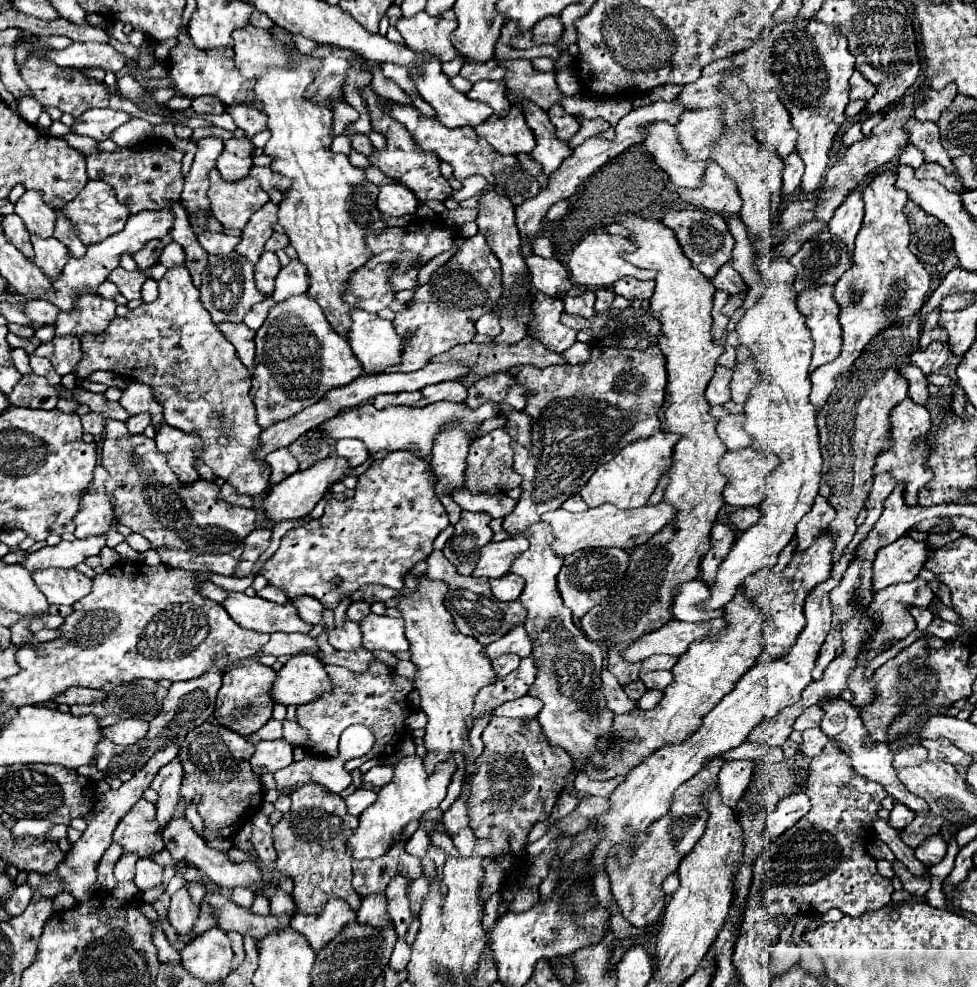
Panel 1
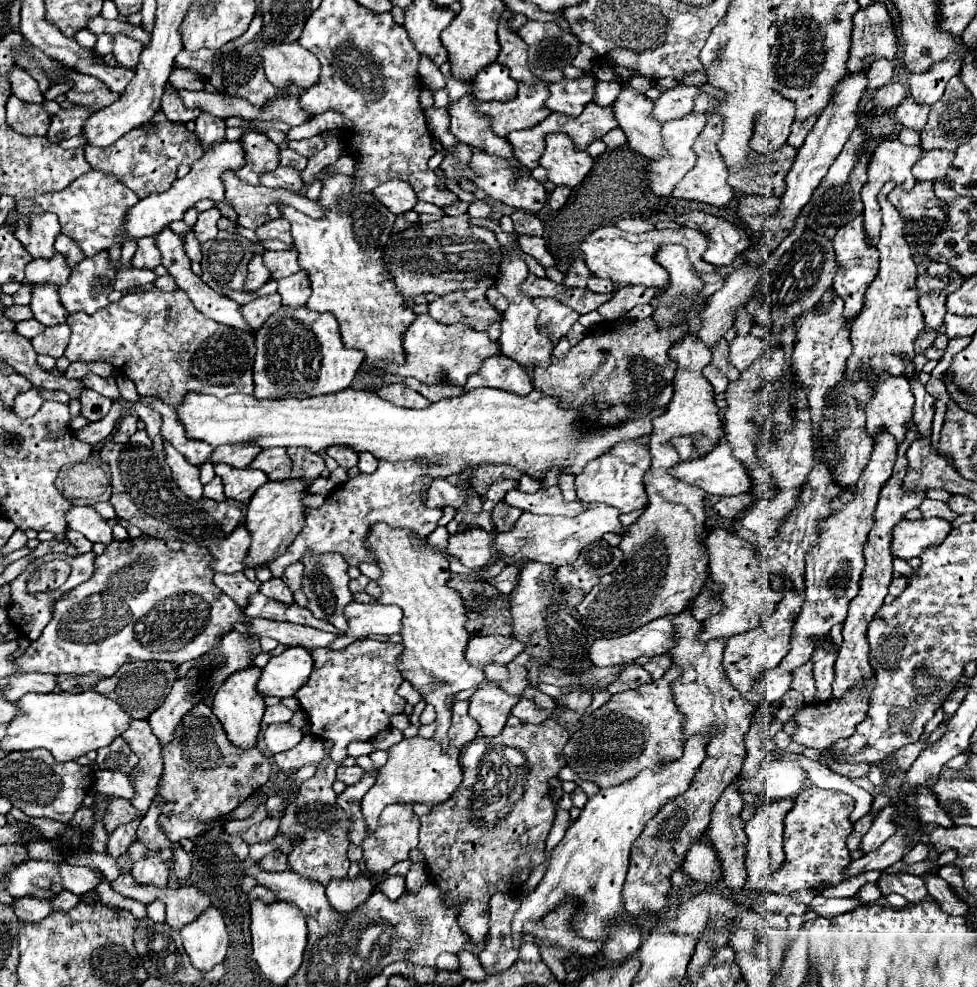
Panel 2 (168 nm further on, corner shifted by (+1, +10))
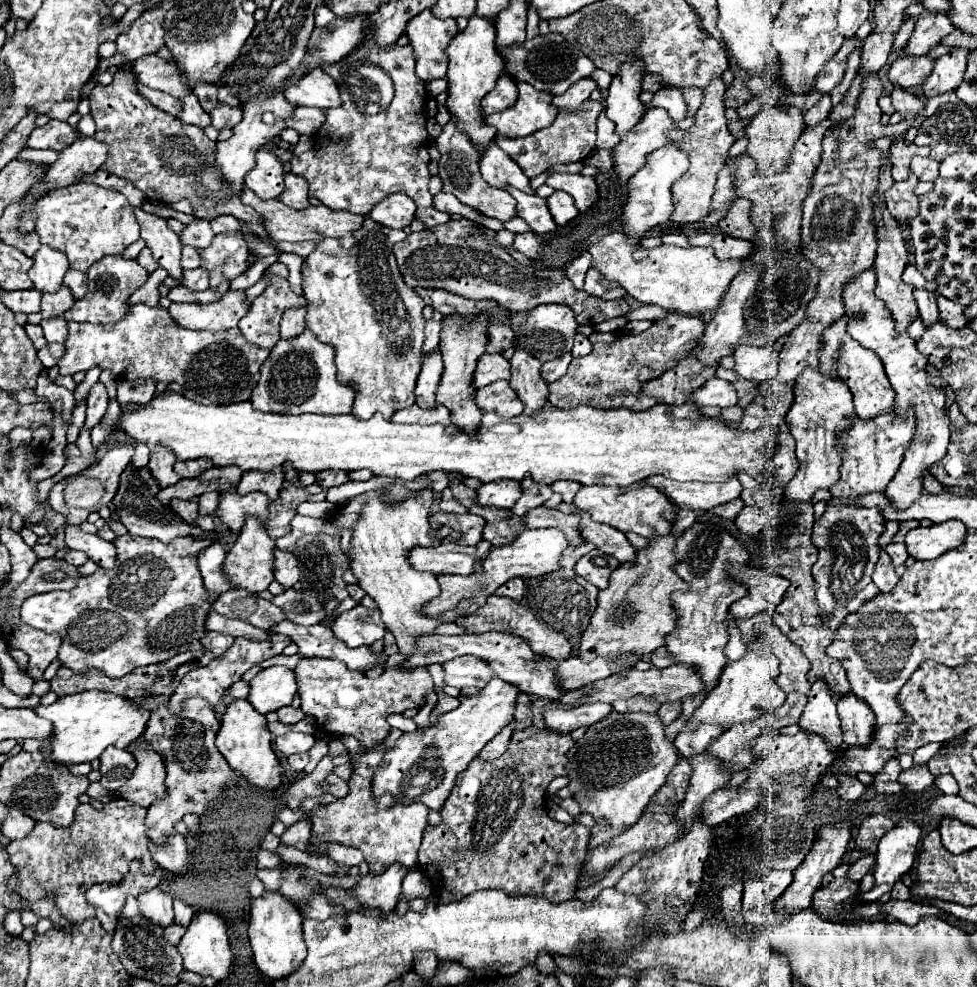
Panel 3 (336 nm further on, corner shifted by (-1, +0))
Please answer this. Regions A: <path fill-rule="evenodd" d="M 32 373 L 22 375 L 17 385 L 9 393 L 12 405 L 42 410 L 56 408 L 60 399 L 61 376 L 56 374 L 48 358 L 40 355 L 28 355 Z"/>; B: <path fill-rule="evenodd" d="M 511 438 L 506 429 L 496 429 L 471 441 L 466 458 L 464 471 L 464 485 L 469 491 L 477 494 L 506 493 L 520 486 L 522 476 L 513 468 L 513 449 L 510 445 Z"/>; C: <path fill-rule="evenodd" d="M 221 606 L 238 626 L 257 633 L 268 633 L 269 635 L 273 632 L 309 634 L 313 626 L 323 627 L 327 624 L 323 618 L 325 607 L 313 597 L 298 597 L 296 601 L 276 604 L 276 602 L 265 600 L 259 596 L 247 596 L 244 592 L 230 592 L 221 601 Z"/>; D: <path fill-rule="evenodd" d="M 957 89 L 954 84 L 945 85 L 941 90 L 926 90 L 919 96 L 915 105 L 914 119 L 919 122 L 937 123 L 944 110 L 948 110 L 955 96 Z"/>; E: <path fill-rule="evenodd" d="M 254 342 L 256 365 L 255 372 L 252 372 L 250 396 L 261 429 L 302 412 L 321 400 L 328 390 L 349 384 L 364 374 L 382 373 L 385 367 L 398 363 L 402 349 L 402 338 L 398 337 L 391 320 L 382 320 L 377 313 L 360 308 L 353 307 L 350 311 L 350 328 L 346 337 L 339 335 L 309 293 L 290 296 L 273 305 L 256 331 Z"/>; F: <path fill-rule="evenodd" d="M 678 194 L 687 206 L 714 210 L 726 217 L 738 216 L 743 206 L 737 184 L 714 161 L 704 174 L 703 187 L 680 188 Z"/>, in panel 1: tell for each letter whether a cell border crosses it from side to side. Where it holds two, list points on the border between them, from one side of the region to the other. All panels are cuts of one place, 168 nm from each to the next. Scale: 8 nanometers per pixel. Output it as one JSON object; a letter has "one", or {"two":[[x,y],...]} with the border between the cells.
{"A":{"two":[[31,373],[44,377],[52,384],[59,385]]},"B":"one","C":{"two":[[292,601],[297,614],[304,621],[313,625]]},"D":"one","E":{"two":[[346,337],[351,353],[362,365],[365,373]]},"F":"one"}

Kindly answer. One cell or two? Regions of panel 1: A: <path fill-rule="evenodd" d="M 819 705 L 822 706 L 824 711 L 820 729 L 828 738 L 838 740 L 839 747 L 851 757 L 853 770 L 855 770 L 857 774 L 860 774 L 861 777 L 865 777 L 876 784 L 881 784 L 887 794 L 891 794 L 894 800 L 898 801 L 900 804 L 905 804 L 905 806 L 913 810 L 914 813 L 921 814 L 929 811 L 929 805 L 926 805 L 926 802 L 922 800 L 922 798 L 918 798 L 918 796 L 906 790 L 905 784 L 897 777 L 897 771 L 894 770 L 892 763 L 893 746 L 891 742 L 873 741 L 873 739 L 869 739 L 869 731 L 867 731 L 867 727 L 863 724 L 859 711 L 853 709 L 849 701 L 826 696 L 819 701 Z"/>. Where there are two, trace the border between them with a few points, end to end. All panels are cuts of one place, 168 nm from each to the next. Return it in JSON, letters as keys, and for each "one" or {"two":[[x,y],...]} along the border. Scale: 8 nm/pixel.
{"A":"one"}

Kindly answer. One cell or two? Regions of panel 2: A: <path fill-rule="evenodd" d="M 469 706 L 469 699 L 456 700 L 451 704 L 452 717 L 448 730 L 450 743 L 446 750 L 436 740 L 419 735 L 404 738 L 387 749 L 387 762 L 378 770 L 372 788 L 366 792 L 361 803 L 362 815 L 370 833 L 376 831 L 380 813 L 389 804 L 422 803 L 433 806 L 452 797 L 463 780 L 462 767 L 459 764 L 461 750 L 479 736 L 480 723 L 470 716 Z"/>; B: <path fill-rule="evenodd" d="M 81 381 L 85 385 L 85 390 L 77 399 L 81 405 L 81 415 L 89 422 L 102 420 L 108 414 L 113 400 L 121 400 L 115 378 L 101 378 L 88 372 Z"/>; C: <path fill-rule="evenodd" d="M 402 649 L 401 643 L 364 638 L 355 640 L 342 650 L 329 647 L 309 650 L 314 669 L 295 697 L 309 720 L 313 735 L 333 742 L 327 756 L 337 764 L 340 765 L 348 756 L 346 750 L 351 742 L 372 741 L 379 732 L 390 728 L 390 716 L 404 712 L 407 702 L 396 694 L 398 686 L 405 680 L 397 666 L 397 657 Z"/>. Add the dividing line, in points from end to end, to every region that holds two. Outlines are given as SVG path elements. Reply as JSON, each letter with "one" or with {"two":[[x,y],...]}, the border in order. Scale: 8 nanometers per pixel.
{"A":"one","B":{"two":[[85,389],[91,388],[112,400]]},"C":"one"}

